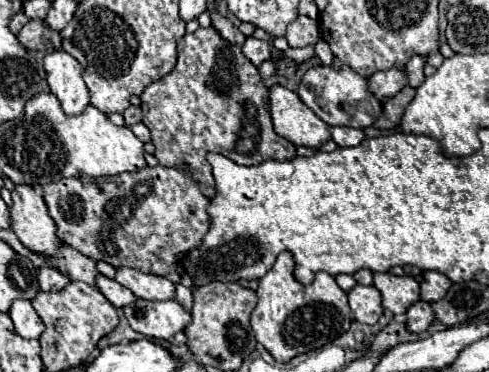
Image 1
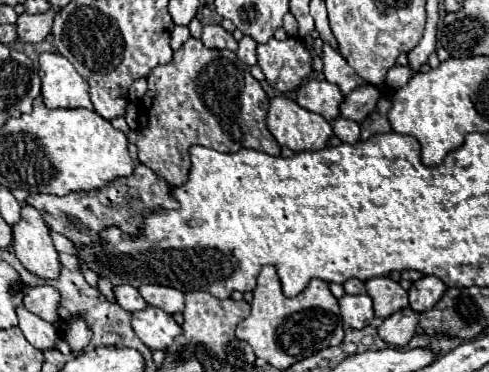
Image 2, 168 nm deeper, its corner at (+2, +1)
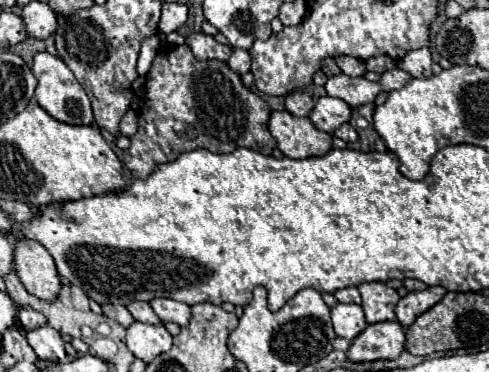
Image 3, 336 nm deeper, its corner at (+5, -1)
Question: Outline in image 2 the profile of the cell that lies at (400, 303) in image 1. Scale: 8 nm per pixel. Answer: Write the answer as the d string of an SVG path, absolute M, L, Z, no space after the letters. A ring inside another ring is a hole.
M387 276L367 280L365 288L367 288L367 296L373 300L373 312L377 318L387 318L397 310L409 306L407 292Z

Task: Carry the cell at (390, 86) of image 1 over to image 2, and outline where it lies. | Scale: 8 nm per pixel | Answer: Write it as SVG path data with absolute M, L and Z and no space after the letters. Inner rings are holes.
M367 84L363 90L353 90L339 104L339 118L361 122L375 108L379 94L381 94L381 86L371 86L371 84Z

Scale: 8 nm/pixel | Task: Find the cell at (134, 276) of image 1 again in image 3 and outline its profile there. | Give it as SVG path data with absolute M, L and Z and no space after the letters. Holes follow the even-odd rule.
M156 298L156 300L150 300L150 306L162 322L176 322L180 326L186 326L190 320L190 306L184 302Z

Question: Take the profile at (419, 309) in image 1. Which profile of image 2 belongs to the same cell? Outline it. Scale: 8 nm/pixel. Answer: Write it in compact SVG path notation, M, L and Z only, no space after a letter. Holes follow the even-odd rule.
M403 308L377 326L377 336L395 348L405 348L417 332L419 316L411 308Z

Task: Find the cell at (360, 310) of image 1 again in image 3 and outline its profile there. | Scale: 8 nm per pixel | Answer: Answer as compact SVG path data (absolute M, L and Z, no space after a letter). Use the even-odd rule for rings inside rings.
M336 304L332 308L332 324L334 332L348 340L354 340L368 326L364 310L358 304Z

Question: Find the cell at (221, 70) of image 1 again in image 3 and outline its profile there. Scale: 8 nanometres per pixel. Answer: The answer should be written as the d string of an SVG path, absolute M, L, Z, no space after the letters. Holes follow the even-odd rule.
M186 44L172 46L154 58L146 76L142 108L138 110L138 132L130 138L132 144L124 152L124 166L134 178L148 178L160 164L196 148L228 154L244 146L260 154L272 154L276 140L268 132L268 118L268 104L246 88L240 74L232 72L226 62L196 60Z

